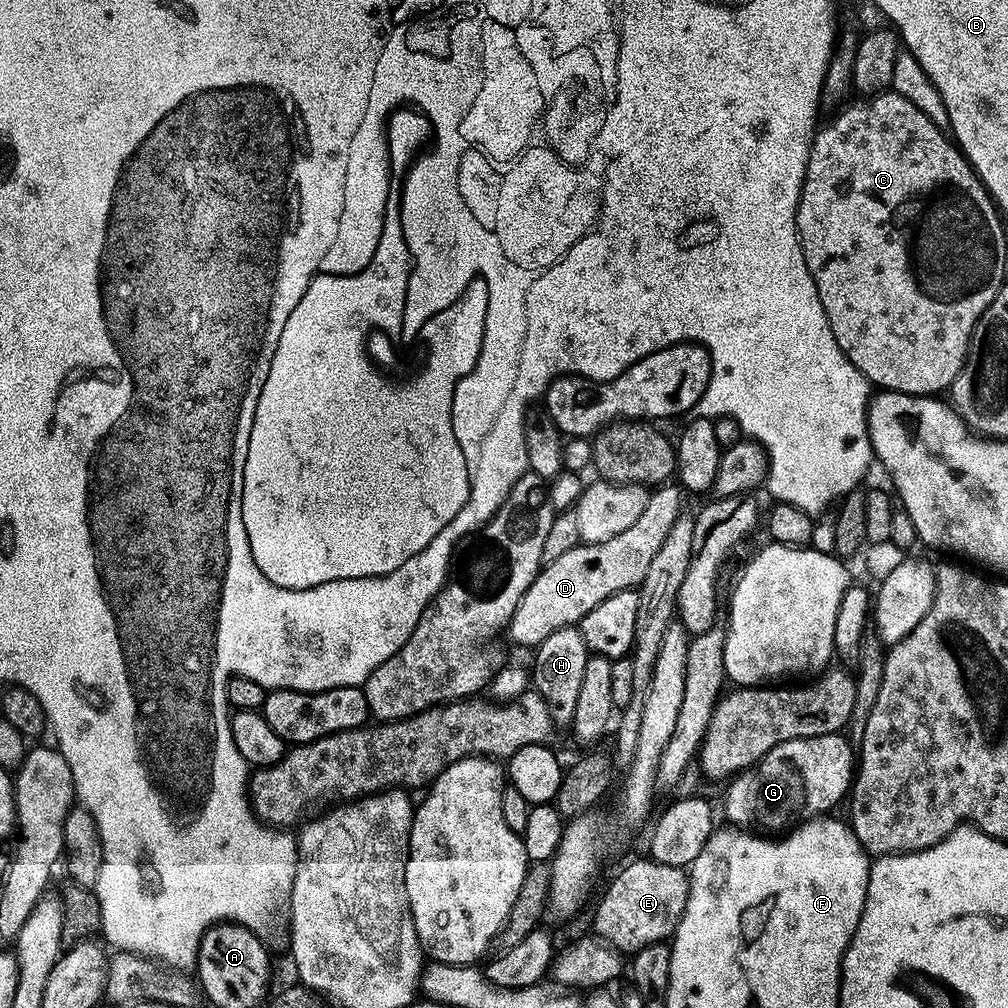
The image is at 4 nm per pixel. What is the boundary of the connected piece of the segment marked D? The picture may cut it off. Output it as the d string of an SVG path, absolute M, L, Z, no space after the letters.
M667 484L657 487L649 495L641 517L634 522L634 526L622 530L622 534L614 534L614 538L597 544L580 542L554 561L545 563L526 594L522 594L512 621L508 623L506 636L524 648L535 649L559 628L579 625L583 616L594 610L600 602L605 602L606 598L639 586L660 544L681 513L681 489L675 486Z

